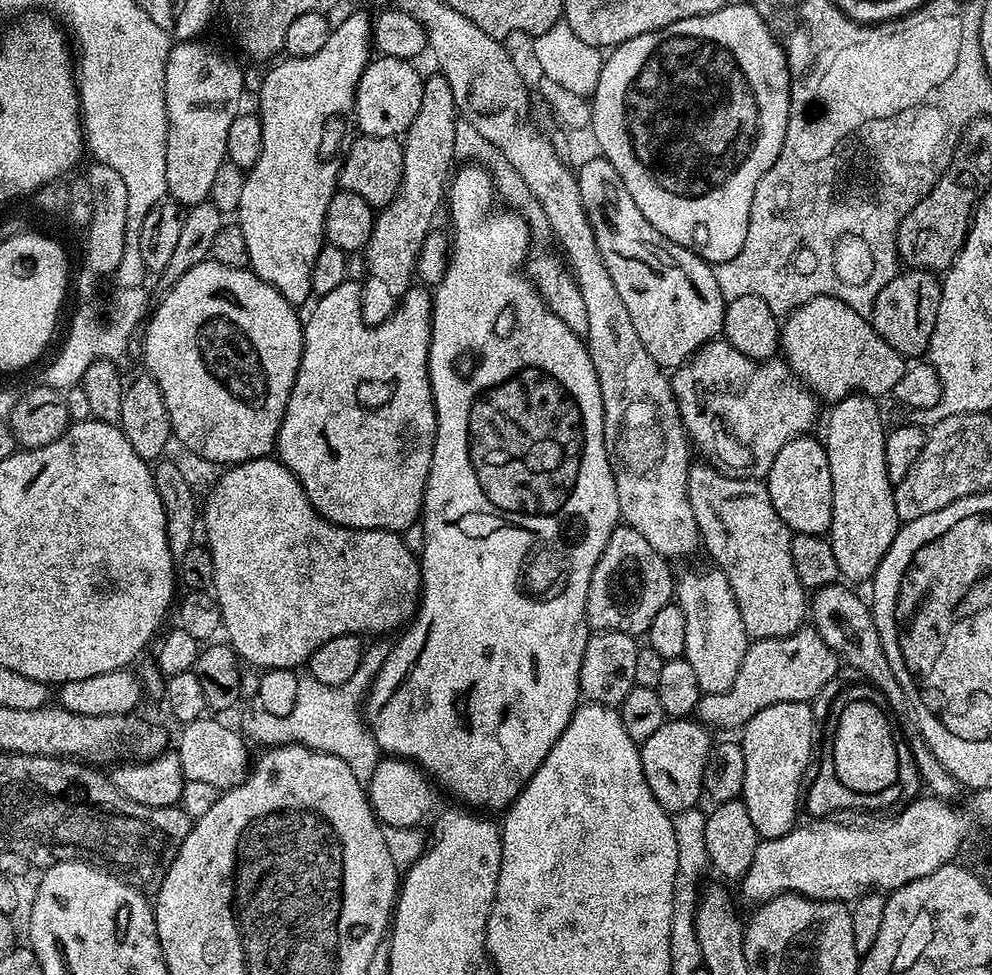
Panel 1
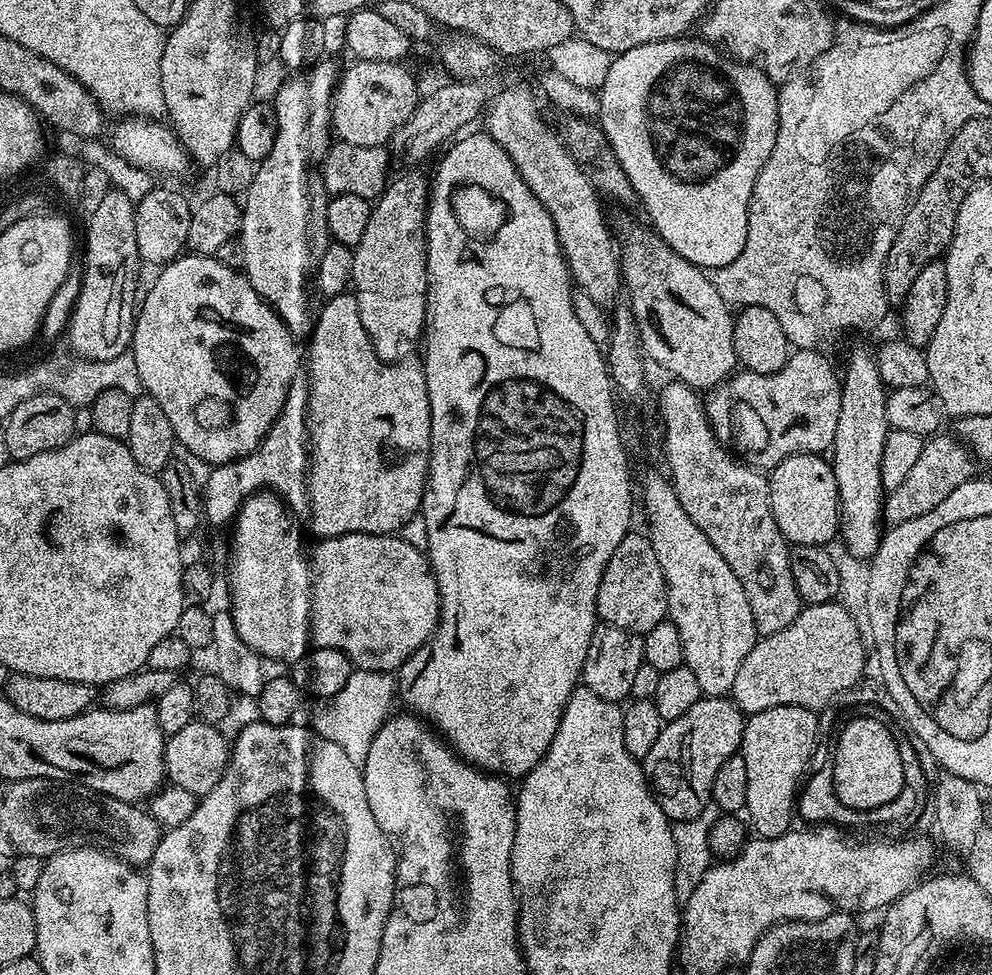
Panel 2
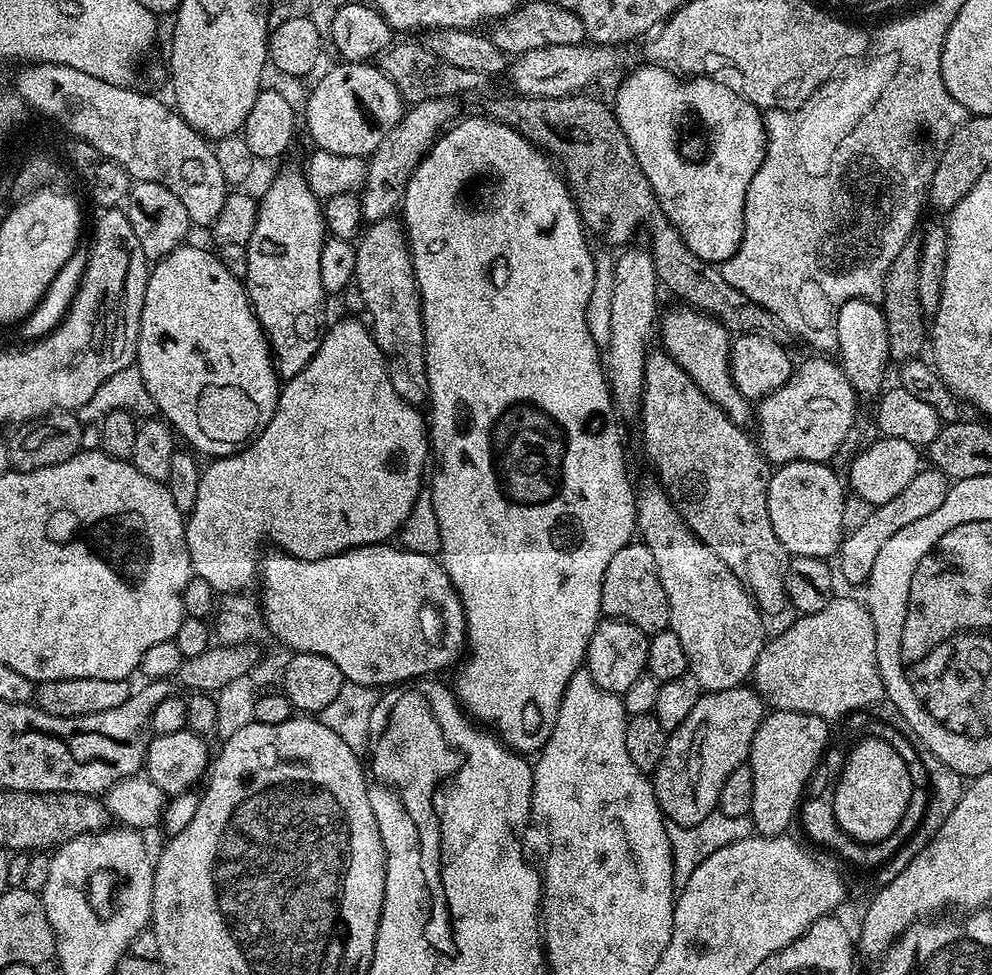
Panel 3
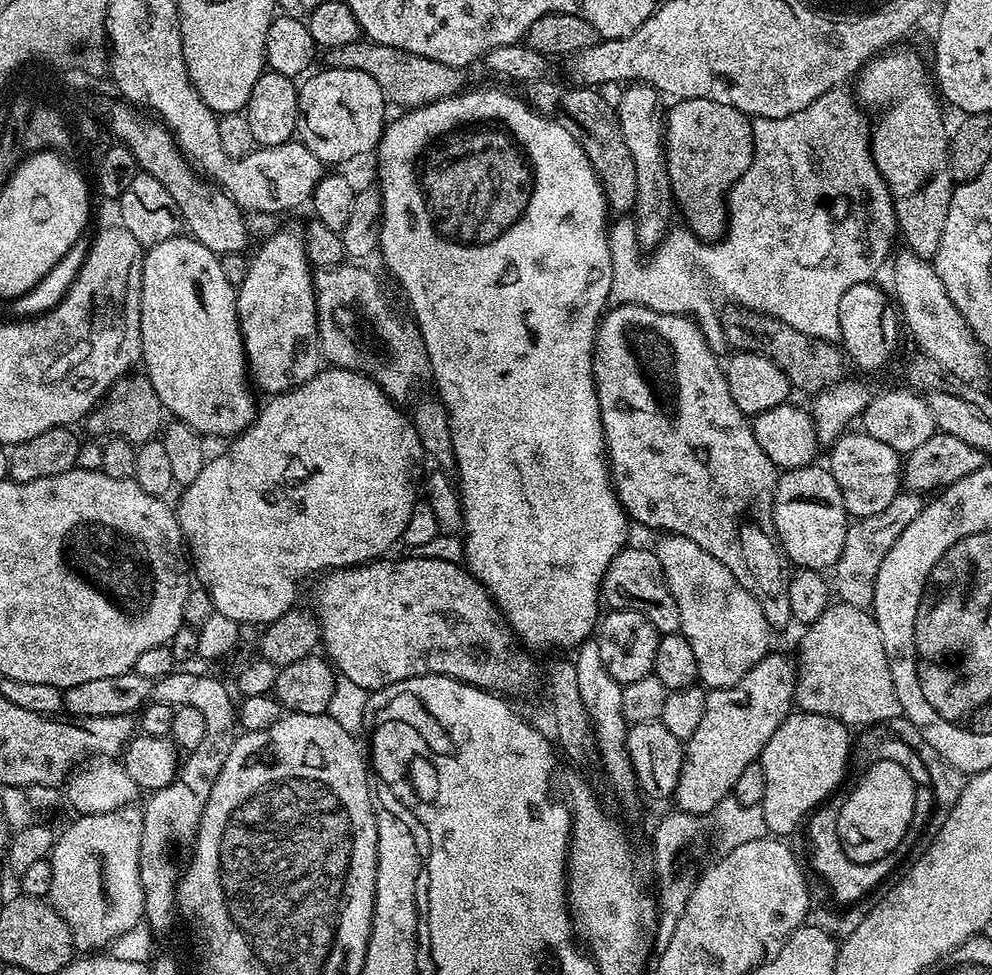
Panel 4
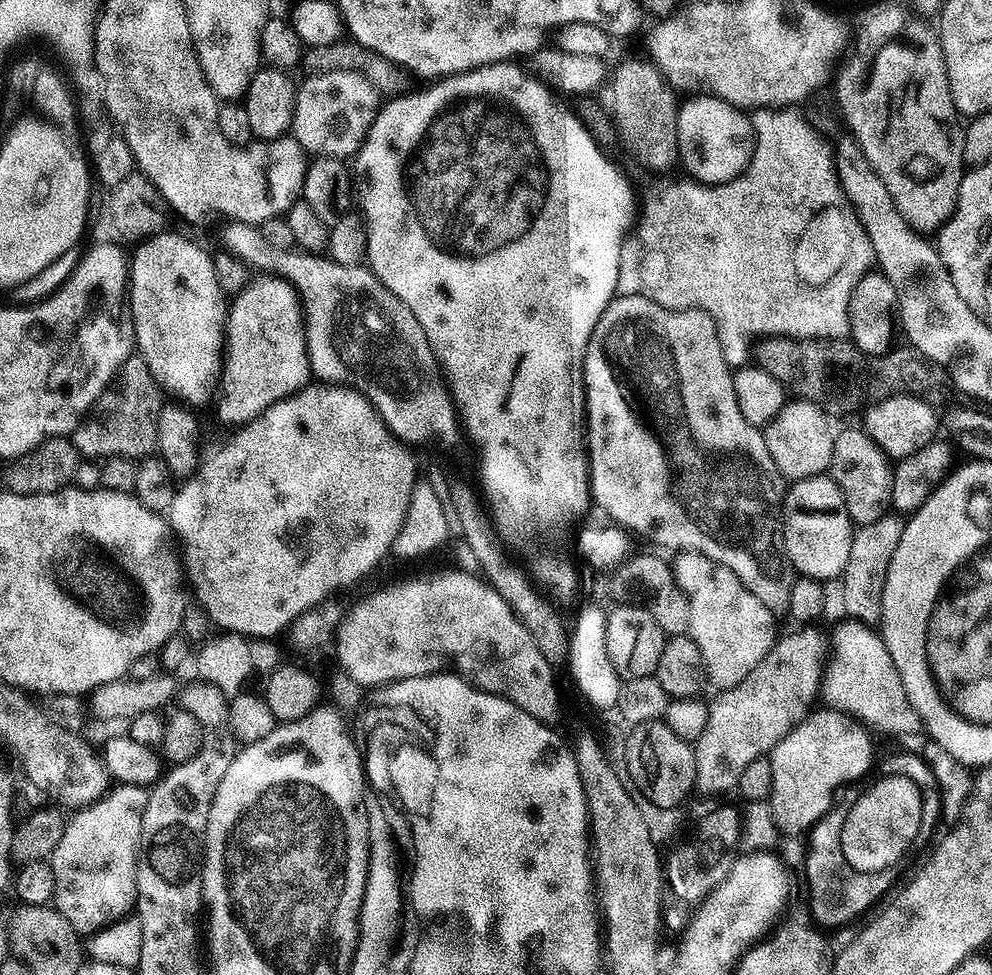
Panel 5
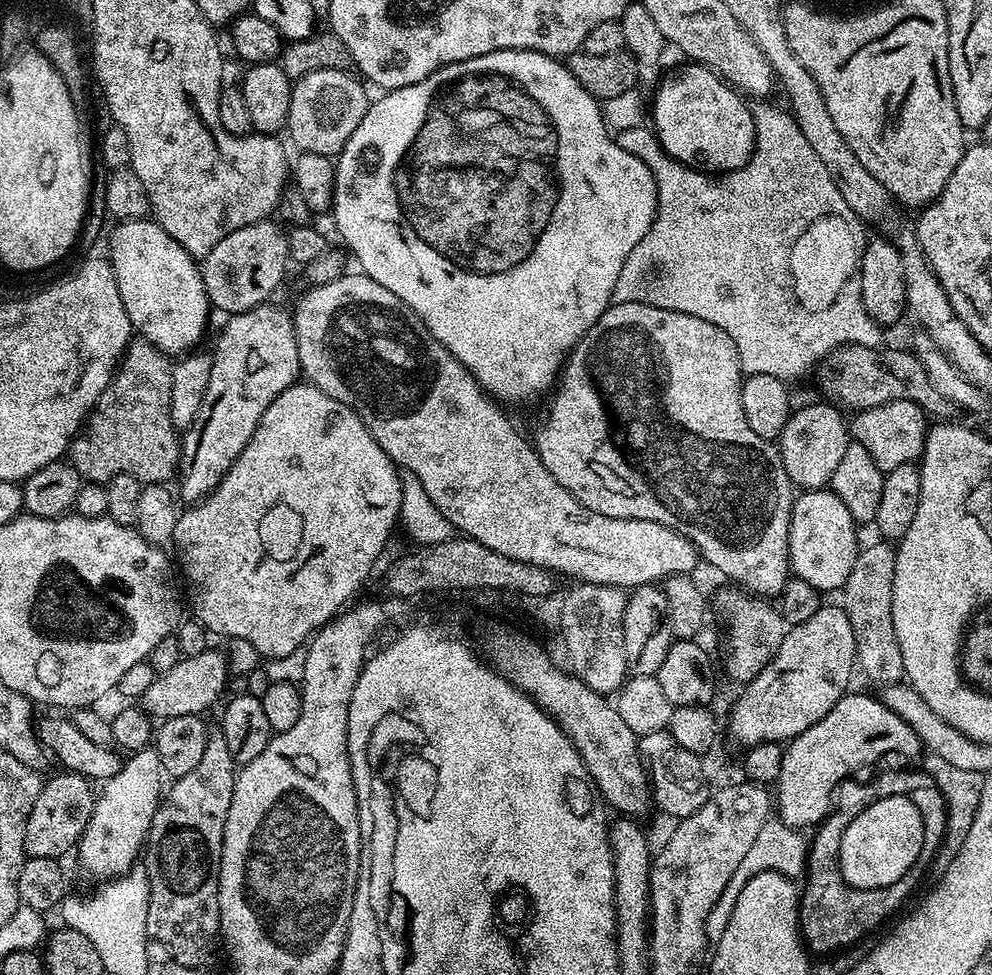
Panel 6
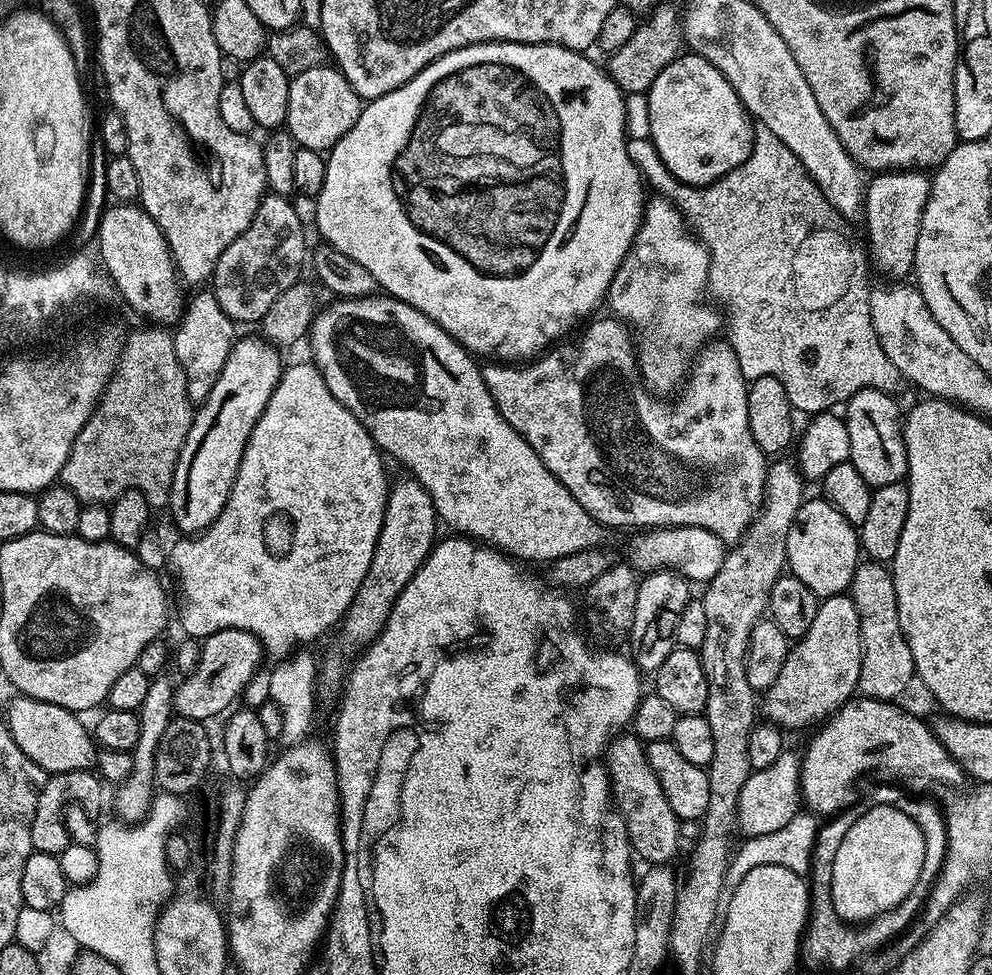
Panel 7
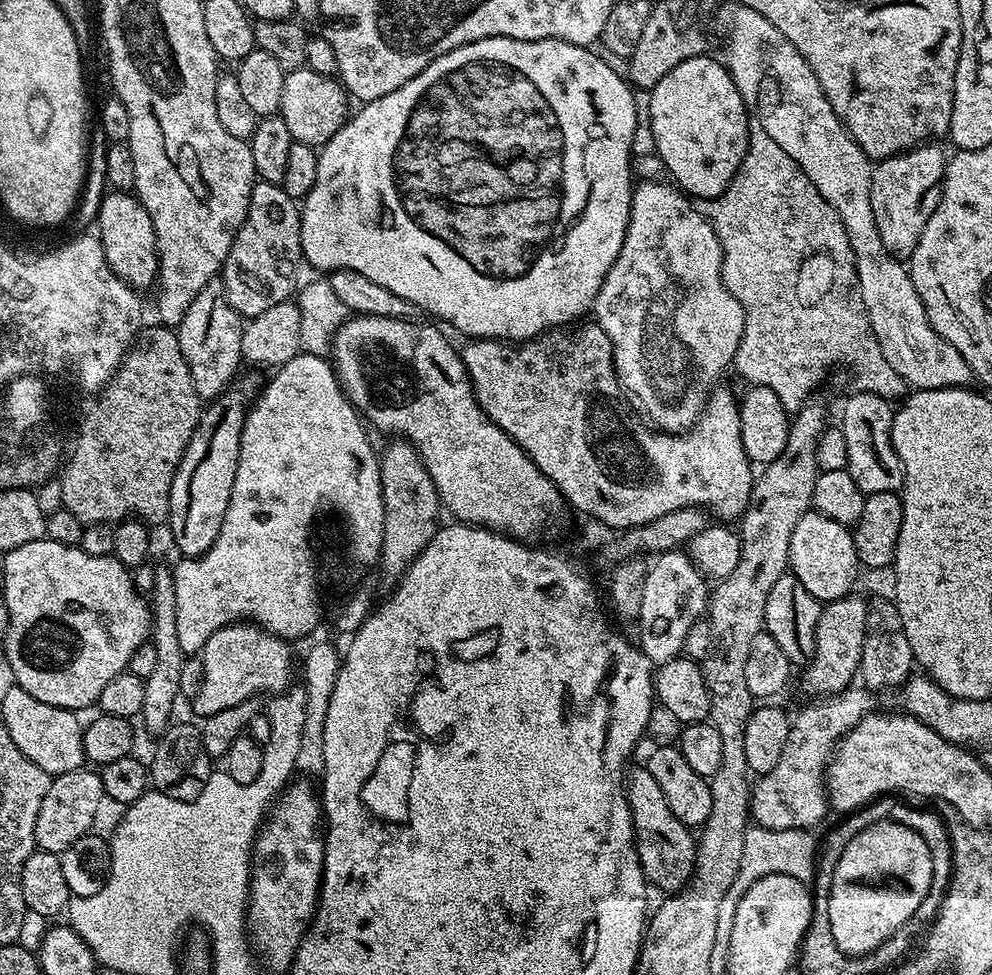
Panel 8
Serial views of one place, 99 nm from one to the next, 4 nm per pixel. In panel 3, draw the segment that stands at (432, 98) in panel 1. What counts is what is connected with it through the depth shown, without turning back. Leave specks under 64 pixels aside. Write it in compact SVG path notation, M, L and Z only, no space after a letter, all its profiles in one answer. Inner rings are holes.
M399 219L375 220L365 227L356 244L355 276L355 287L358 286L360 290L362 302L370 318L371 334L381 352L387 356L386 363L391 385L408 404L416 407L425 405L429 401L429 378L425 370L424 323L420 290L413 270L408 239L403 231L403 223Z

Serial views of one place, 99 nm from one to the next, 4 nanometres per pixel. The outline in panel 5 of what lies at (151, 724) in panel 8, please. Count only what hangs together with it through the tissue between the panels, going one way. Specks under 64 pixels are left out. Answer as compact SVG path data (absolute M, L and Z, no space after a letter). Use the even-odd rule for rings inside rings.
M117 783L95 800L79 809L67 821L62 842L52 851L50 863L54 870L54 907L81 934L100 931L133 911L136 903L136 857L140 854L142 818L146 814L149 789L138 784Z

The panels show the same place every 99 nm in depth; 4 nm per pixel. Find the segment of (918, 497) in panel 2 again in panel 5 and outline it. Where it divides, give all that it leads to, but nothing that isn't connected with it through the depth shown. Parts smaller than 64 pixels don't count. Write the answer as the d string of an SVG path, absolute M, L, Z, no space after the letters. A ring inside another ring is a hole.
M889 514L878 518L878 522L859 525L852 533L850 558L844 567L844 616L872 626L882 614L882 590L886 586L886 574L890 570L890 558L898 550L905 521L899 515Z

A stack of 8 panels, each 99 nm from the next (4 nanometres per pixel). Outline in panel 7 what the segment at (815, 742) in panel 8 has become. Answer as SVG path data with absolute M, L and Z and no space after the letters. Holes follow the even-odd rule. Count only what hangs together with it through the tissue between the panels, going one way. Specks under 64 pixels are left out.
M785 750L774 762L774 766L755 769L746 778L746 786L742 786L742 794L738 794L736 807L736 828L744 831L745 837L774 834L774 830L782 830L790 818L794 818L802 808L800 794L800 760Z

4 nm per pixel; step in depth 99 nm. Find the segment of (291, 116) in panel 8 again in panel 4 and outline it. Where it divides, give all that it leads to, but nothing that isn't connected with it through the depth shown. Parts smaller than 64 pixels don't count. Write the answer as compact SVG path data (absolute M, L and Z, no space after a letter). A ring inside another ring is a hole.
M324 68L319 71L313 71L298 88L296 131L300 143L328 166L356 160L368 151L369 155L379 145L386 127L386 101L378 82L370 74L362 74L362 70Z

